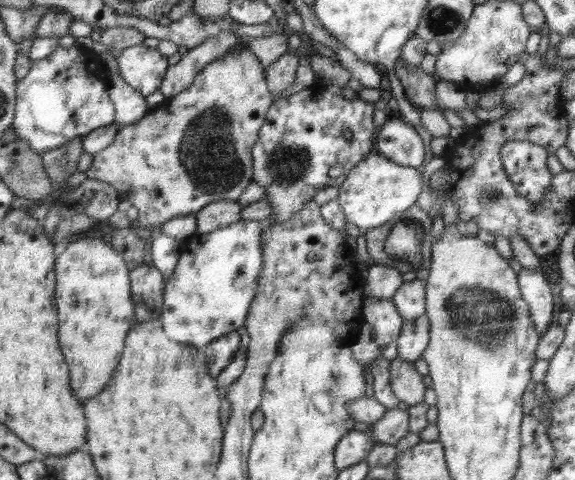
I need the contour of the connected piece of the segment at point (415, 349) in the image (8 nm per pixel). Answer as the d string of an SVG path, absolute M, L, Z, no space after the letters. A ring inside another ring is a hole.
M429 317L404 319L403 327L397 339L397 357L407 362L415 362L422 357L422 351L430 345L431 327Z

